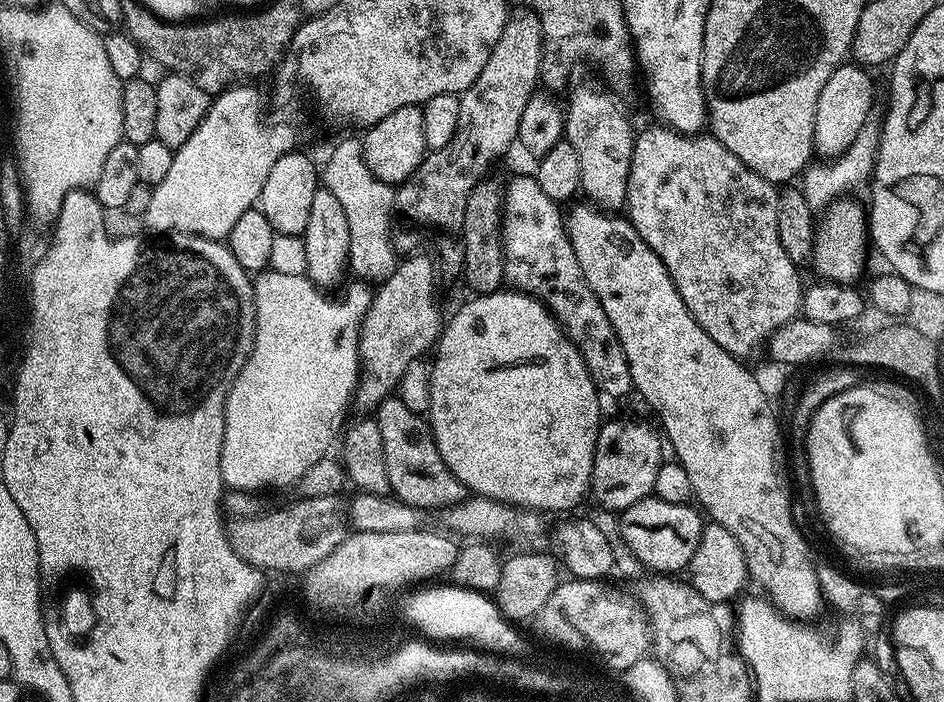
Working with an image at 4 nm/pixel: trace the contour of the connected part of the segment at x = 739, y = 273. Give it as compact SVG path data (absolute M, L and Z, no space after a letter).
M656 126L660 128L648 128L644 133L637 135L632 142L632 161L628 171L628 199L626 201L626 219L638 230L638 234L662 258L678 294L682 294L682 302L686 302L688 312L718 342L718 346L726 349L730 355L737 358L748 358L752 351L759 346L759 336L763 334L767 324L779 326L789 320L797 319L798 313L802 308L802 283L798 273L798 265L792 261L790 254L782 246L782 238L778 230L778 214L776 213L776 202L778 199L777 189L773 181L764 179L759 172L752 168L747 168L740 159L722 142L711 134L689 134L680 131L678 128L667 126Z

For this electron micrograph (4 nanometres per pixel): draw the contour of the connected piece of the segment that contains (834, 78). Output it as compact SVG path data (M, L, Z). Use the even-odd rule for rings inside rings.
M855 62L837 65L820 88L816 117L812 120L812 146L817 153L838 154L857 138L870 120L872 112L872 80L865 69Z

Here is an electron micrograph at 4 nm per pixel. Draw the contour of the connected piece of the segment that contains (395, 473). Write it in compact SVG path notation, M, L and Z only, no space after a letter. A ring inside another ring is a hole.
M389 395L377 404L380 405L376 408L374 419L382 430L382 450L388 471L389 489L394 493L395 499L402 502L429 506L428 504L439 498L440 487L453 483L454 480L452 471L448 469L442 454L436 448L431 427L426 423L425 417L410 410L409 406L400 400L399 395Z

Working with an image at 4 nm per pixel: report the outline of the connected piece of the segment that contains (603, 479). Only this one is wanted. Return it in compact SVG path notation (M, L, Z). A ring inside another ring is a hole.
M608 420L599 425L590 464L590 484L600 491L602 499L609 500L609 505L627 506L653 491L656 471L662 463L662 436L653 428L644 420Z

